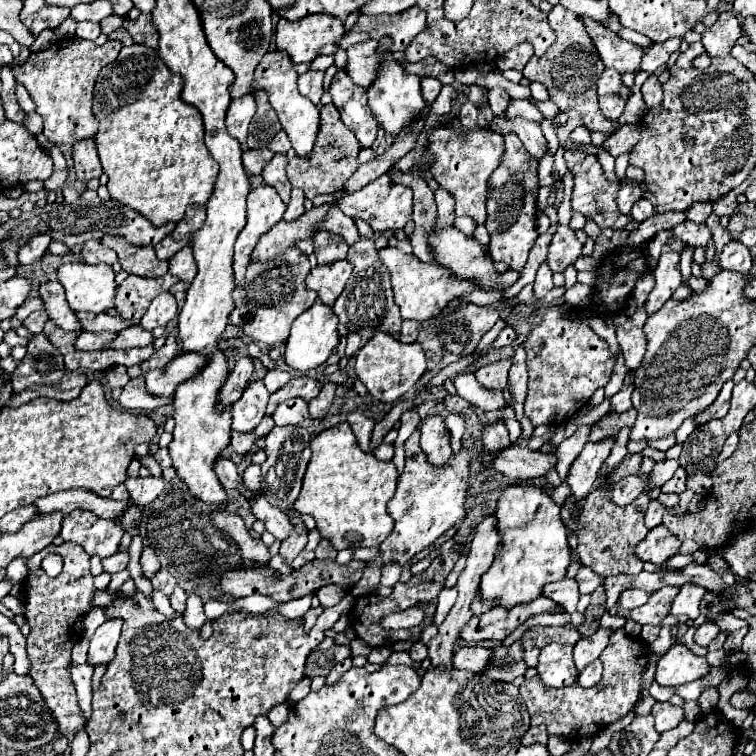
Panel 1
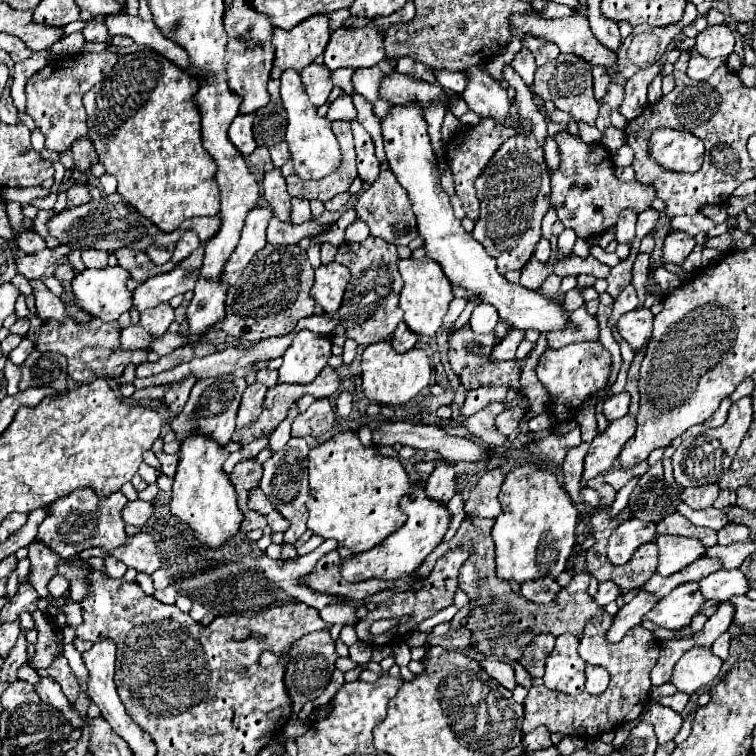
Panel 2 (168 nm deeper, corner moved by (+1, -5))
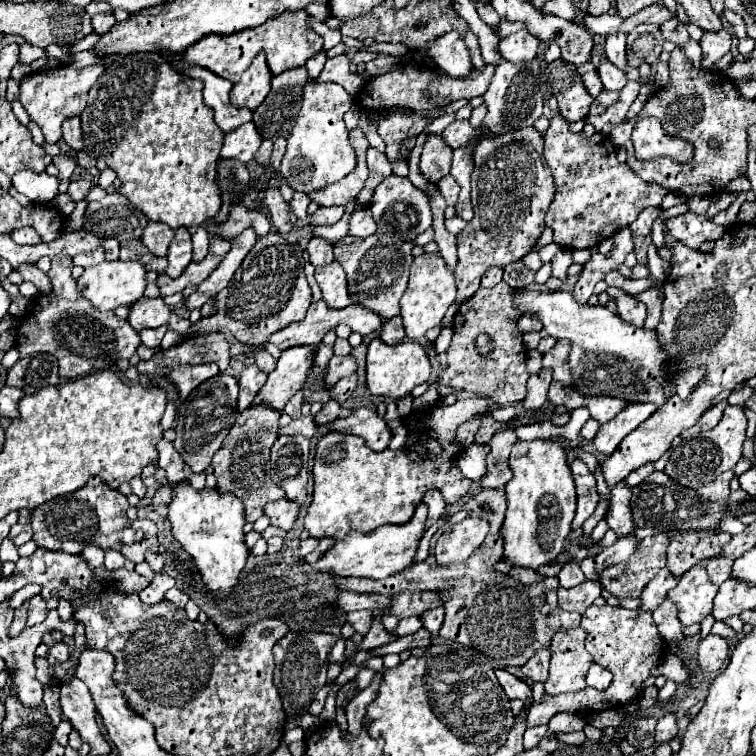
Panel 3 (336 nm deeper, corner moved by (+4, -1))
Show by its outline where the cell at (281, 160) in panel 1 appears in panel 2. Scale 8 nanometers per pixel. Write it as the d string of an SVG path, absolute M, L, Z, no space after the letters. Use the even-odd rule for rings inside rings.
M279 167L265 173L265 177L263 177L263 195L265 195L267 203L273 207L275 217L281 219L281 221L289 221L289 215L291 215L291 203L289 201L291 201L291 197L287 193L285 177L281 175Z

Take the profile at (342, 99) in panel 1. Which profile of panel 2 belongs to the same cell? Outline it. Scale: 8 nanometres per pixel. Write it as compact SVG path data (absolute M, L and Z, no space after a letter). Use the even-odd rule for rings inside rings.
M349 121L349 129L355 139L357 171L363 179L363 183L373 183L379 177L379 161L375 157L375 147L373 147L371 135L363 129L363 125L359 121Z

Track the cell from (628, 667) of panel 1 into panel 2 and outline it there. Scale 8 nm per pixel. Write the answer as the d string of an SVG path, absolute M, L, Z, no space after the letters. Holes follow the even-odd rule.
M607 617L589 621L585 627L585 633L583 633L583 639L579 641L579 655L587 663L597 663L609 671L609 675L611 675L609 687L599 695L581 693L575 697L559 693L559 691L551 691L545 685L529 687L529 693L523 703L525 705L525 721L523 721L525 733L537 729L539 725L545 725L551 733L559 733L561 737L579 735L583 739L589 739L593 735L601 737L607 731L615 731L623 723L637 719L641 715L641 711L649 699L649 687L651 687L649 671L653 669L653 665L657 661L659 643L651 635L651 631L647 631L643 625L629 629L627 635L619 643L605 643L603 635L605 635L609 623L611 623L611 619L607 619Z

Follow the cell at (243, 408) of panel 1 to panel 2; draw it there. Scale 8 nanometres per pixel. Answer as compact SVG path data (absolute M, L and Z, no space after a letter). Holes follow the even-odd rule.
M253 383L247 387L247 391L243 393L243 399L241 399L241 405L239 405L237 429L249 427L261 415L265 393L267 393L267 387L261 383Z

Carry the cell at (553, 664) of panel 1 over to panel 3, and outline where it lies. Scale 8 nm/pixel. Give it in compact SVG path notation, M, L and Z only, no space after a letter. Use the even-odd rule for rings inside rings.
M582 627L554 635L550 645L550 677L544 683L548 695L582 691L586 687L584 679L592 665L592 657L584 649L586 635Z

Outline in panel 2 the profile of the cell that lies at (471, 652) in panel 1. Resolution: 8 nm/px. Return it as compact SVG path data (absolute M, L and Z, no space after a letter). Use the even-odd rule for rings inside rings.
M483 657L479 661L479 665L485 669L485 673L489 677L493 677L495 681L499 681L503 687L507 689L513 689L517 685L515 681L515 675L513 675L513 667L509 663L503 663L499 661L497 657Z

